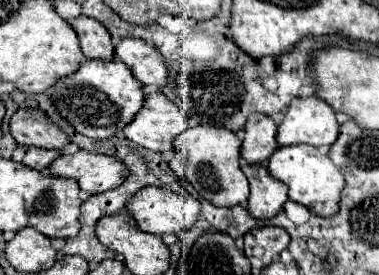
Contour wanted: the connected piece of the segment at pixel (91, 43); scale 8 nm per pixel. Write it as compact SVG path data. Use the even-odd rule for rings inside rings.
M79 16L79 18L69 20L69 24L73 26L73 30L79 36L85 58L101 60L101 62L109 62L115 58L111 34L109 34L109 30L105 30L105 26L101 22L87 18L87 16Z

